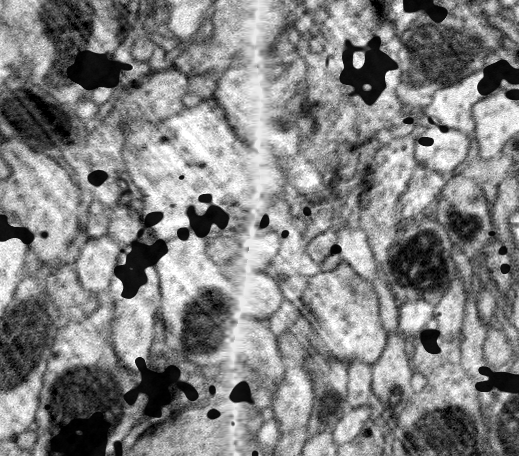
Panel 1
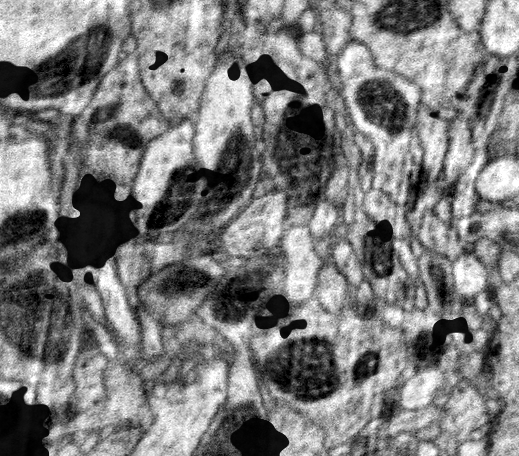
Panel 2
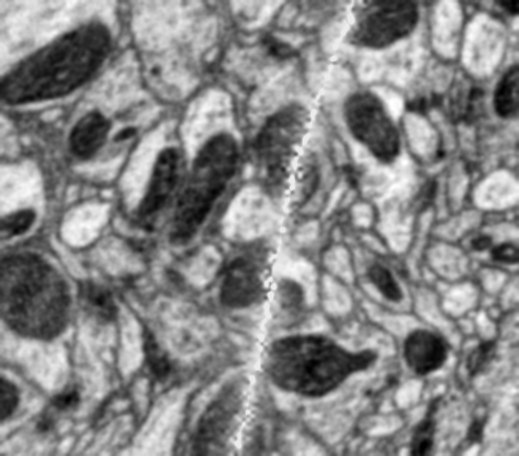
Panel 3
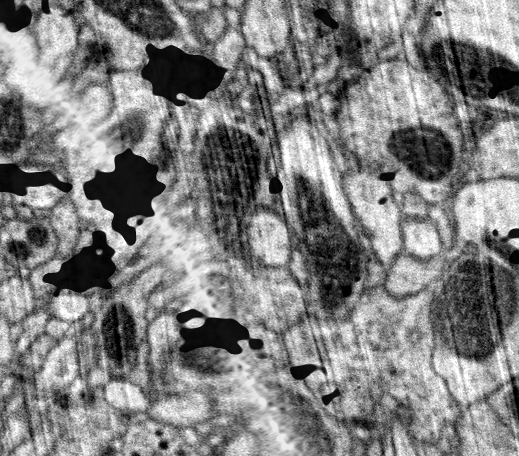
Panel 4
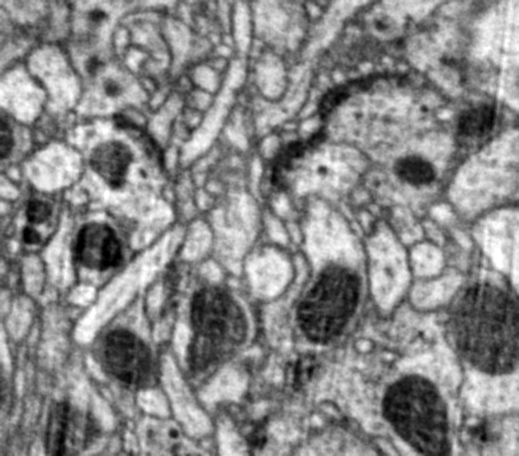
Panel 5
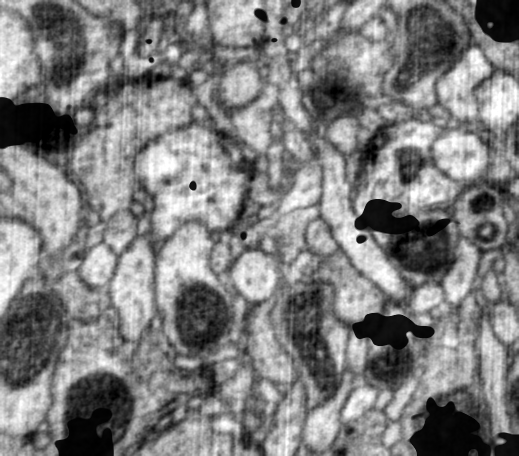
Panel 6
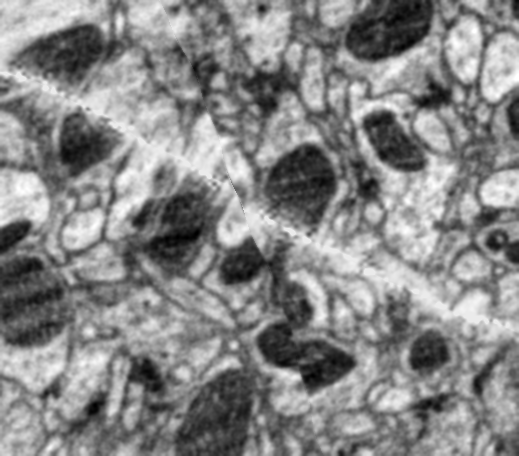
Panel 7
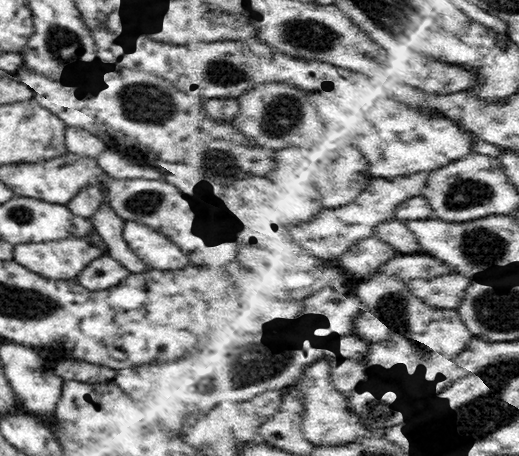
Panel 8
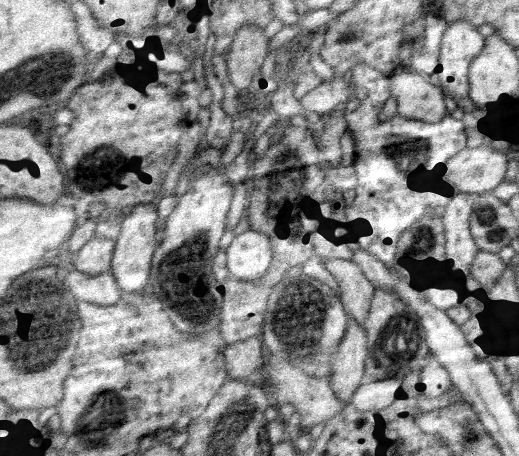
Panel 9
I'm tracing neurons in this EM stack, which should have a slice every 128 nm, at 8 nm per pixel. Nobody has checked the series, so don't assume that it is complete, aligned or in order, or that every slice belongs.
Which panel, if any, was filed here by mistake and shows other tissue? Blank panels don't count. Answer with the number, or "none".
8

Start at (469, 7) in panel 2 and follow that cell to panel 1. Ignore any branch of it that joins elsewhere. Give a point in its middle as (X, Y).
(451, 104)

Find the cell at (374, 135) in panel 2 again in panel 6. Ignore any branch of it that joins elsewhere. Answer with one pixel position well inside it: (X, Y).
(396, 170)

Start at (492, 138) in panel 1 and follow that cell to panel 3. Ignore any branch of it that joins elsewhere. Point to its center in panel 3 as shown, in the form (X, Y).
(484, 36)

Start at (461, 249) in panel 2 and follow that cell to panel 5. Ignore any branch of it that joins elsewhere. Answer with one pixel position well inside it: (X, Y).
(33, 275)

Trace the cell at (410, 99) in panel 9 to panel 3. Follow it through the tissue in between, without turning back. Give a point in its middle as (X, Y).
(422, 140)

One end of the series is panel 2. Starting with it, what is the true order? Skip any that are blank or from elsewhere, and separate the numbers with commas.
2, 3, 7, 4, 9, 5, 6, 1

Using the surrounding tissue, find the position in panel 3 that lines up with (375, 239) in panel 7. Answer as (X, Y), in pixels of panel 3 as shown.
(360, 233)

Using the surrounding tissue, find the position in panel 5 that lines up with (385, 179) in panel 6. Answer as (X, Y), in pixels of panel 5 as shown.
(135, 180)

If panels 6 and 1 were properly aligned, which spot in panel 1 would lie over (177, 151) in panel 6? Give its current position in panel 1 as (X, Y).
(178, 149)

